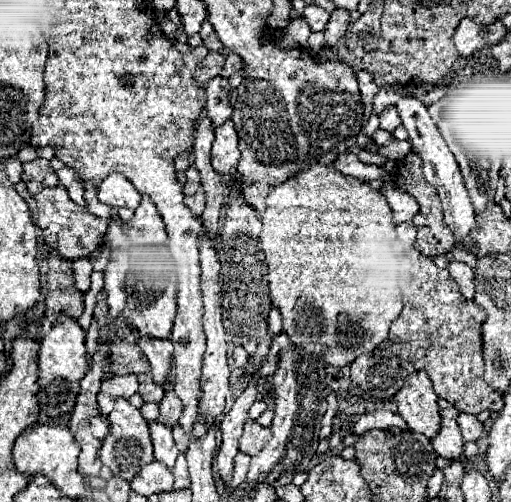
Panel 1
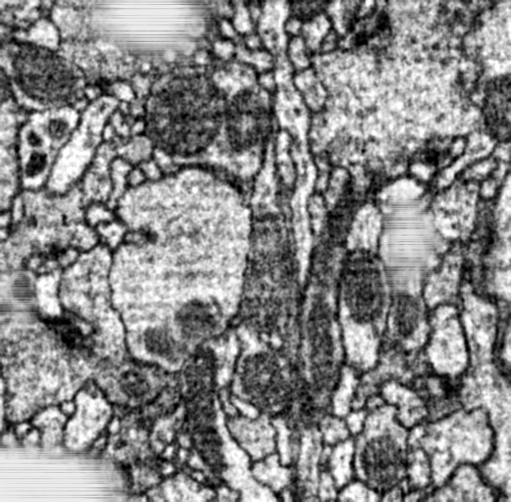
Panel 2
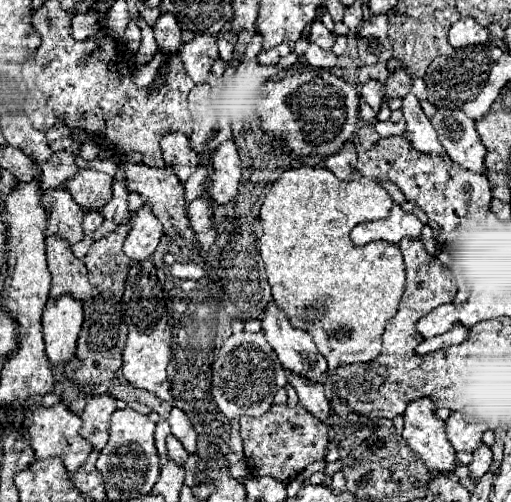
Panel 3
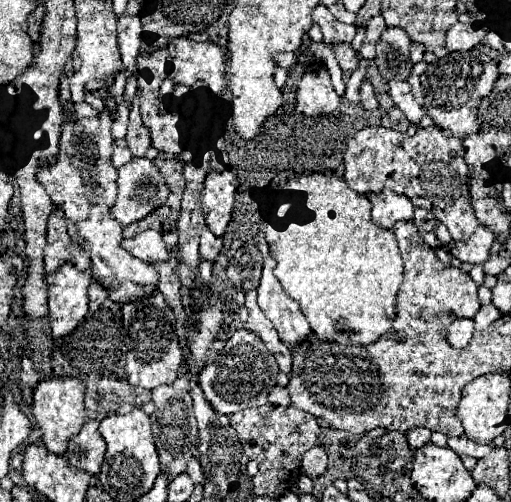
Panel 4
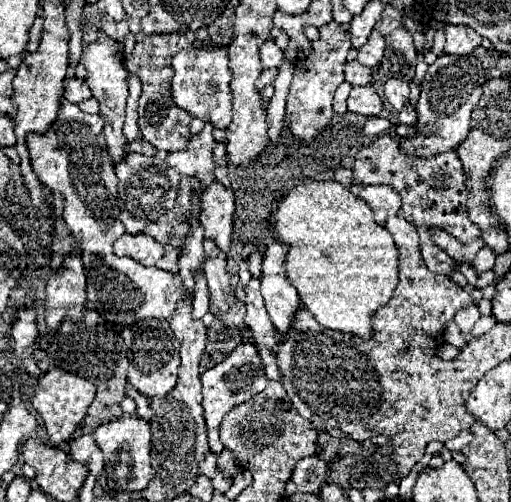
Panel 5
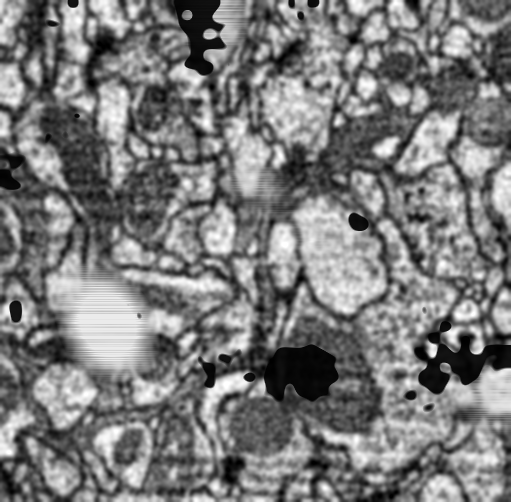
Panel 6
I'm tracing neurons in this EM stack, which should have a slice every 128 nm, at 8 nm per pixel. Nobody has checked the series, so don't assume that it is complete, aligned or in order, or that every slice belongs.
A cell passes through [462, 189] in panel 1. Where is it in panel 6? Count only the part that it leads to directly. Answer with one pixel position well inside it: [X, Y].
[399, 93]

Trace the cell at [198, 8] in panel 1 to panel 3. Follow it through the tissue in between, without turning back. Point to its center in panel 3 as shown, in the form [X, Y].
[197, 57]

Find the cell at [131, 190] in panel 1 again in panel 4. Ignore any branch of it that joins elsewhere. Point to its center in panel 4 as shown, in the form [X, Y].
[83, 181]

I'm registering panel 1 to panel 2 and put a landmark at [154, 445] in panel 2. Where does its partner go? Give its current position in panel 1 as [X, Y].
[356, 445]

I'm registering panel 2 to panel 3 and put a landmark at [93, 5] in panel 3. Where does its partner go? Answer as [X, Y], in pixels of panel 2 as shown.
[417, 5]

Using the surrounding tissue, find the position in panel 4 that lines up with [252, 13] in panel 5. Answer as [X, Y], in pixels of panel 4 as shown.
[252, 13]

